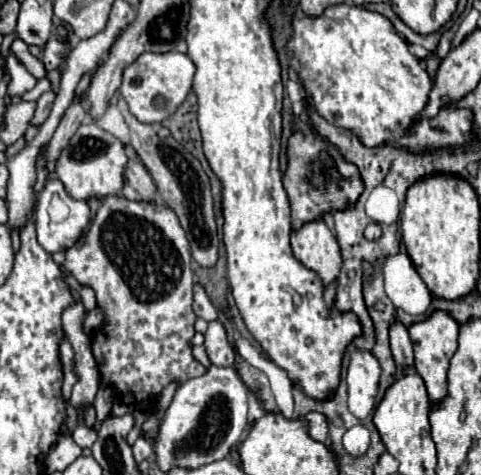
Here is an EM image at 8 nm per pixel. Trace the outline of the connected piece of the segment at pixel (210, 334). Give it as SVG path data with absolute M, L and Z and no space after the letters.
M209 322L209 328L205 332L205 348L209 354L209 360L215 366L233 366L235 364L235 350L227 342L227 332L221 326L221 322Z

